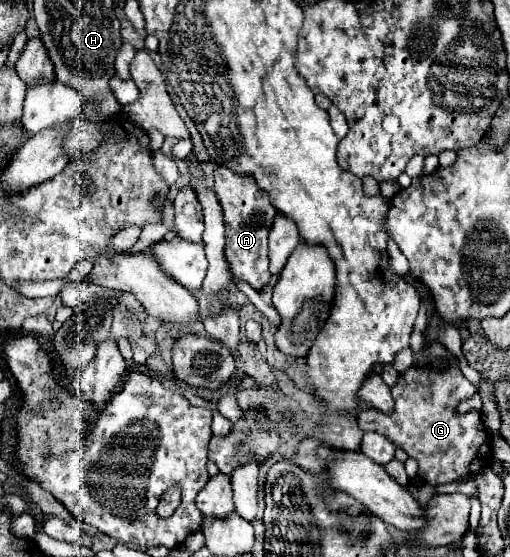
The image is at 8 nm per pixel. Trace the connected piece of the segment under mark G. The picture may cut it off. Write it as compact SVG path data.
M410 366L404 374L400 374L398 382L390 388L394 398L394 412L384 414L376 408L366 408L358 414L358 426L362 432L378 432L384 438L388 438L396 448L402 448L410 458L418 462L418 476L432 484L448 484L452 480L464 480L472 474L478 474L484 466L484 460L490 456L490 438L484 430L484 424L480 420L480 412L470 410L466 414L456 414L456 406L462 400L468 400L474 396L476 386L470 384L460 370L435 370L430 367Z

